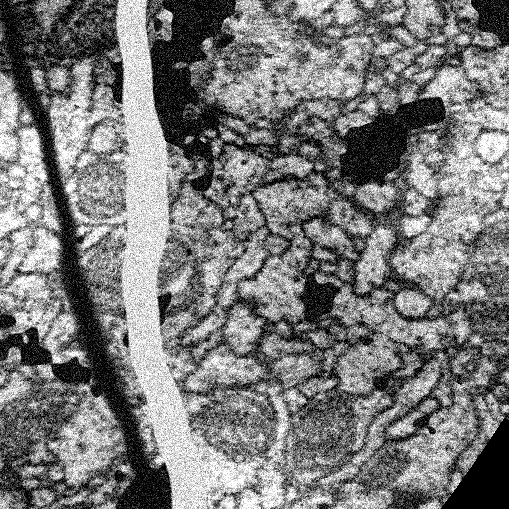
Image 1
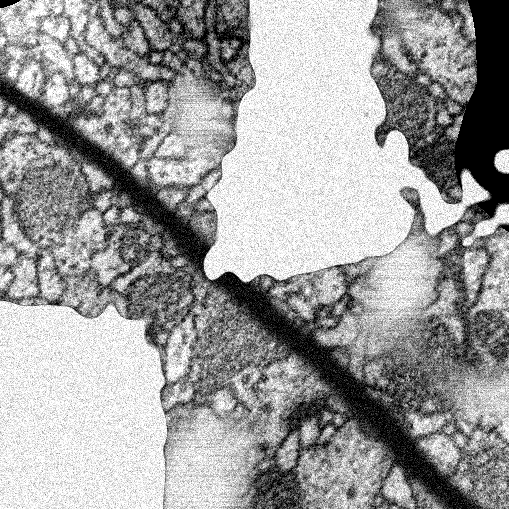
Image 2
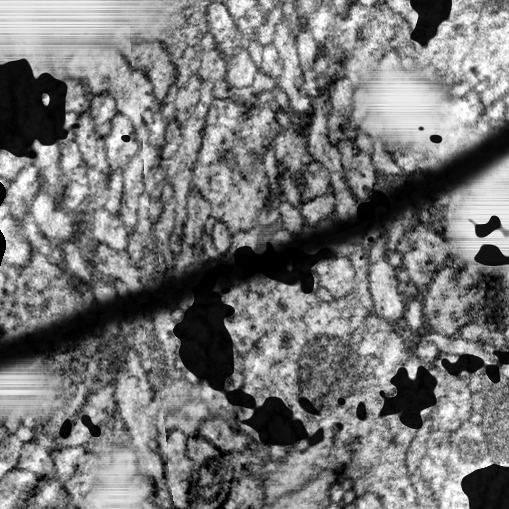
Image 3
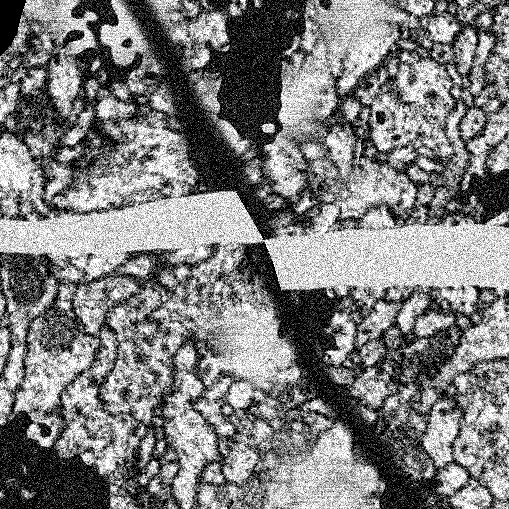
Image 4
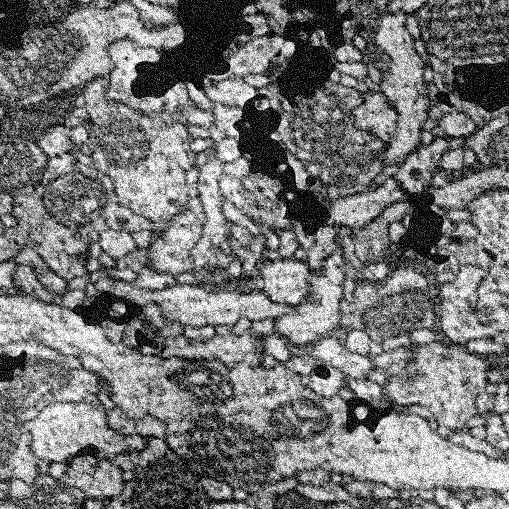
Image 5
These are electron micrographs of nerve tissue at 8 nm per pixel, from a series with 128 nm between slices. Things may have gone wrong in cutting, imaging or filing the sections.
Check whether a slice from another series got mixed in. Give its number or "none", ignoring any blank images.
none

